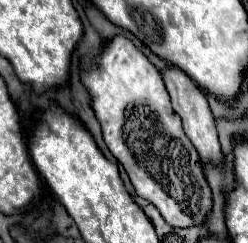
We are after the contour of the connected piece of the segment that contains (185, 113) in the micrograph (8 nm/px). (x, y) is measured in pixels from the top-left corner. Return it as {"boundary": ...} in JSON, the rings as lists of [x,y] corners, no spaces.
{"boundary":[[[167,67],[163,71],[163,81],[165,81],[165,87],[167,87],[169,95],[171,95],[173,109],[175,109],[175,113],[183,121],[185,135],[191,139],[191,143],[199,151],[201,161],[203,163],[211,163],[211,165],[221,165],[223,163],[223,151],[221,151],[221,145],[219,145],[219,139],[217,139],[215,119],[211,115],[211,109],[209,109],[209,103],[207,103],[203,91],[181,69],[177,69],[177,67]]]}

